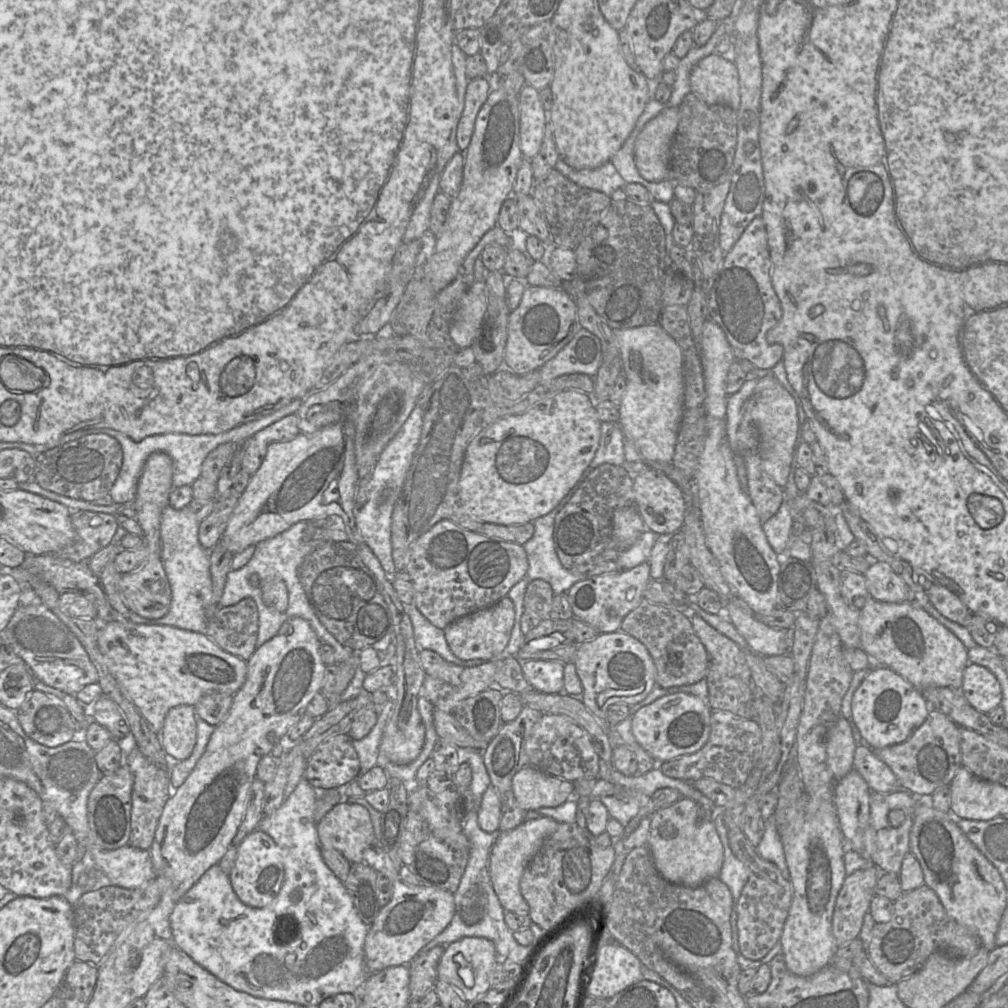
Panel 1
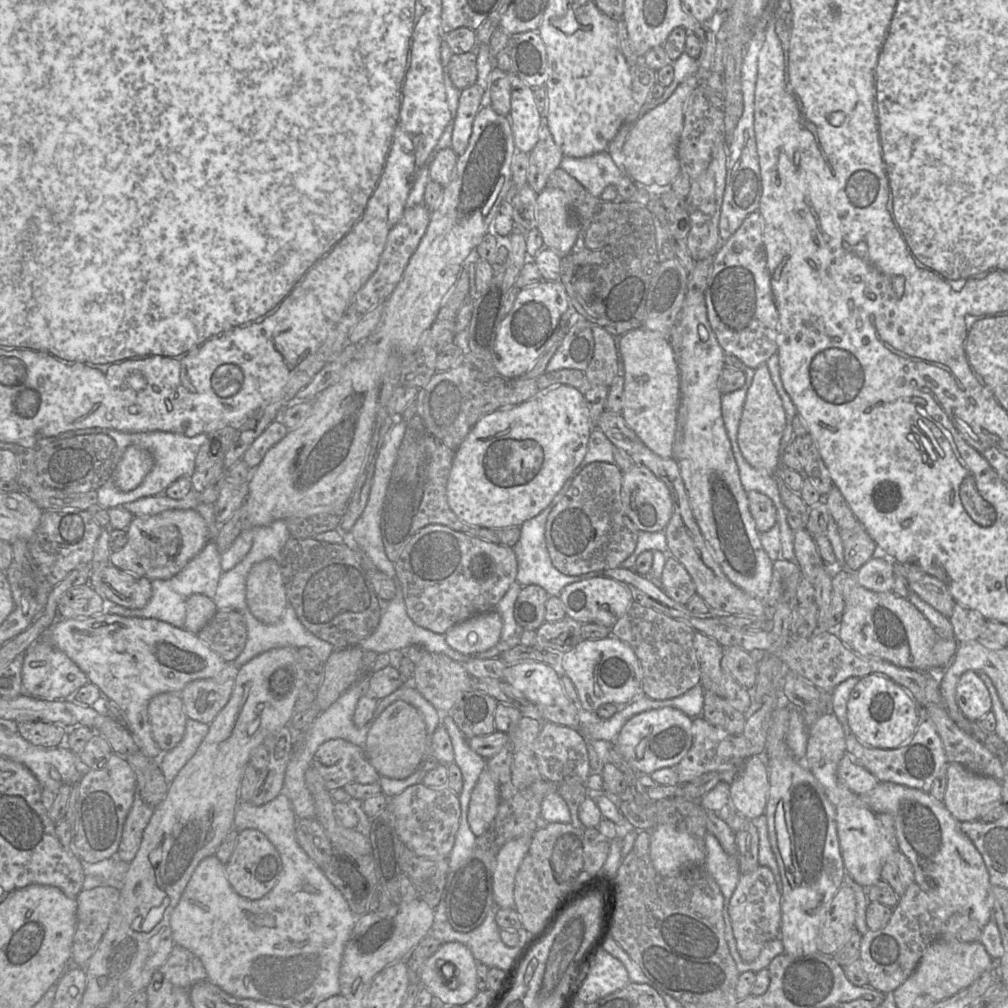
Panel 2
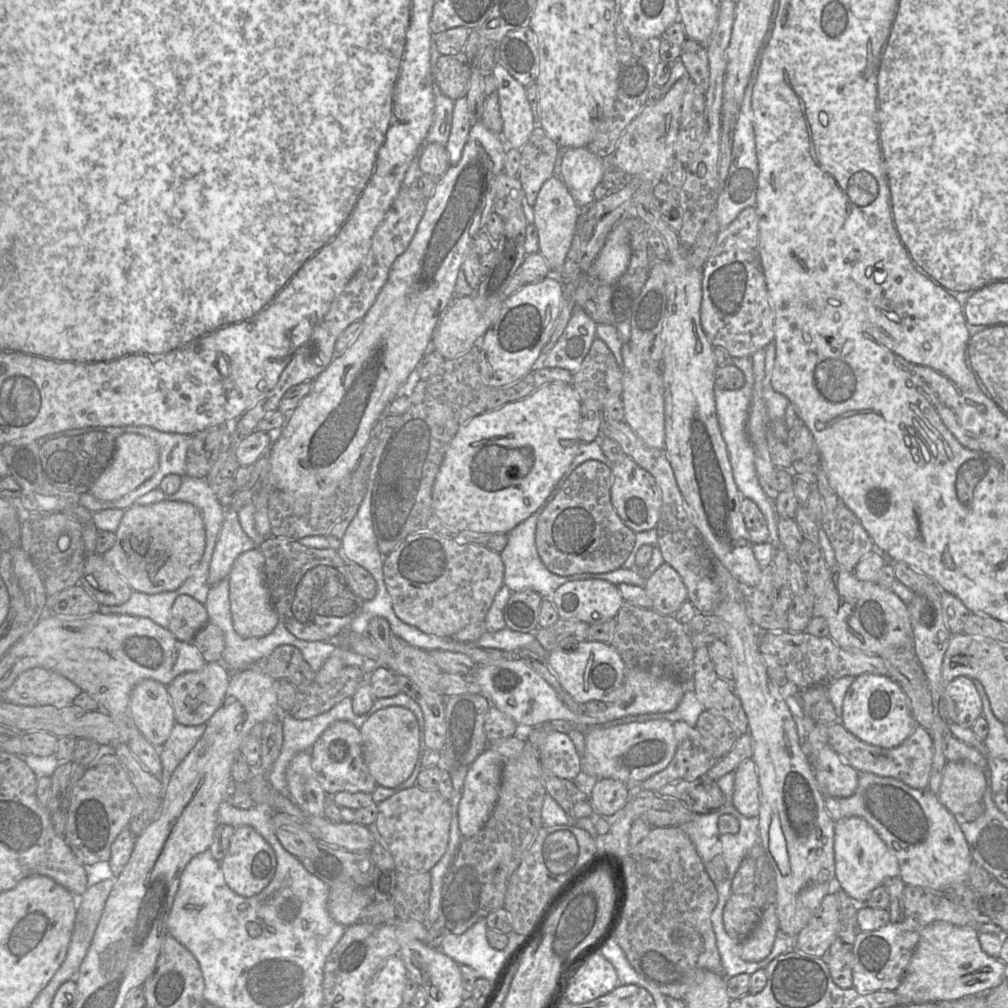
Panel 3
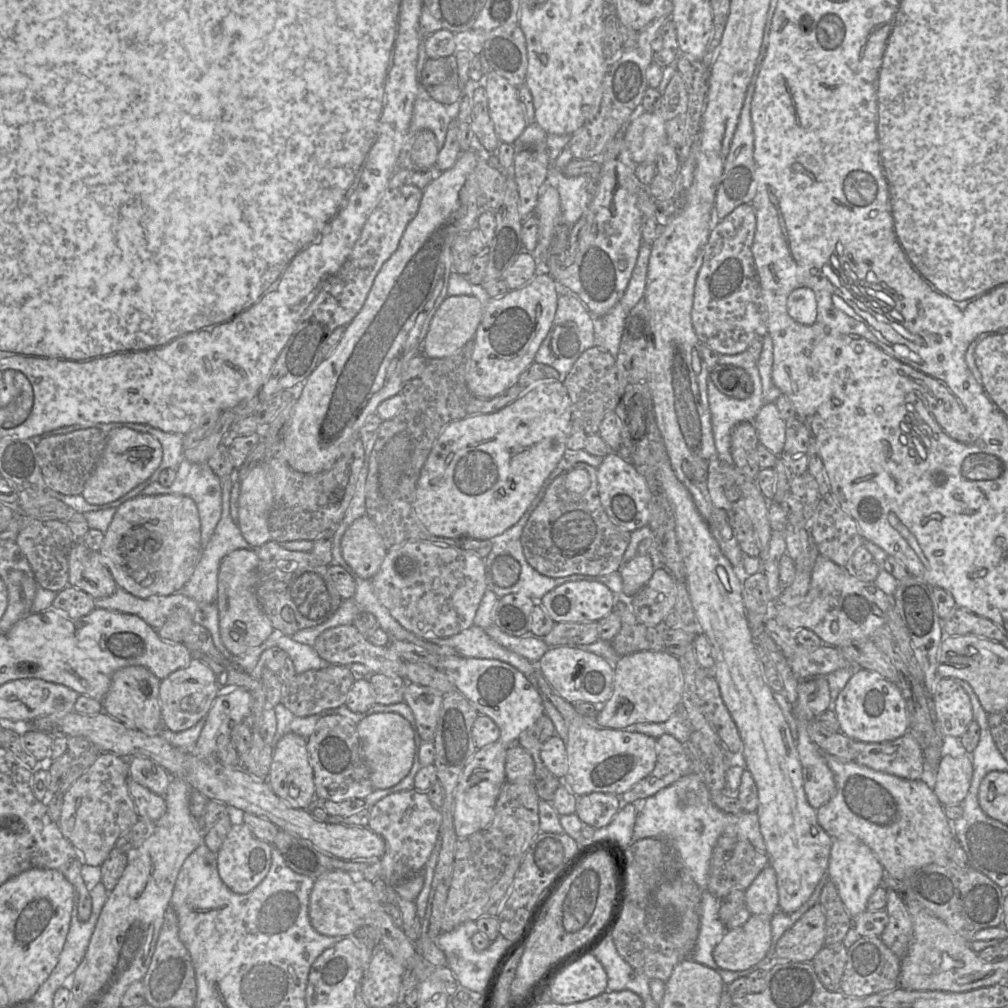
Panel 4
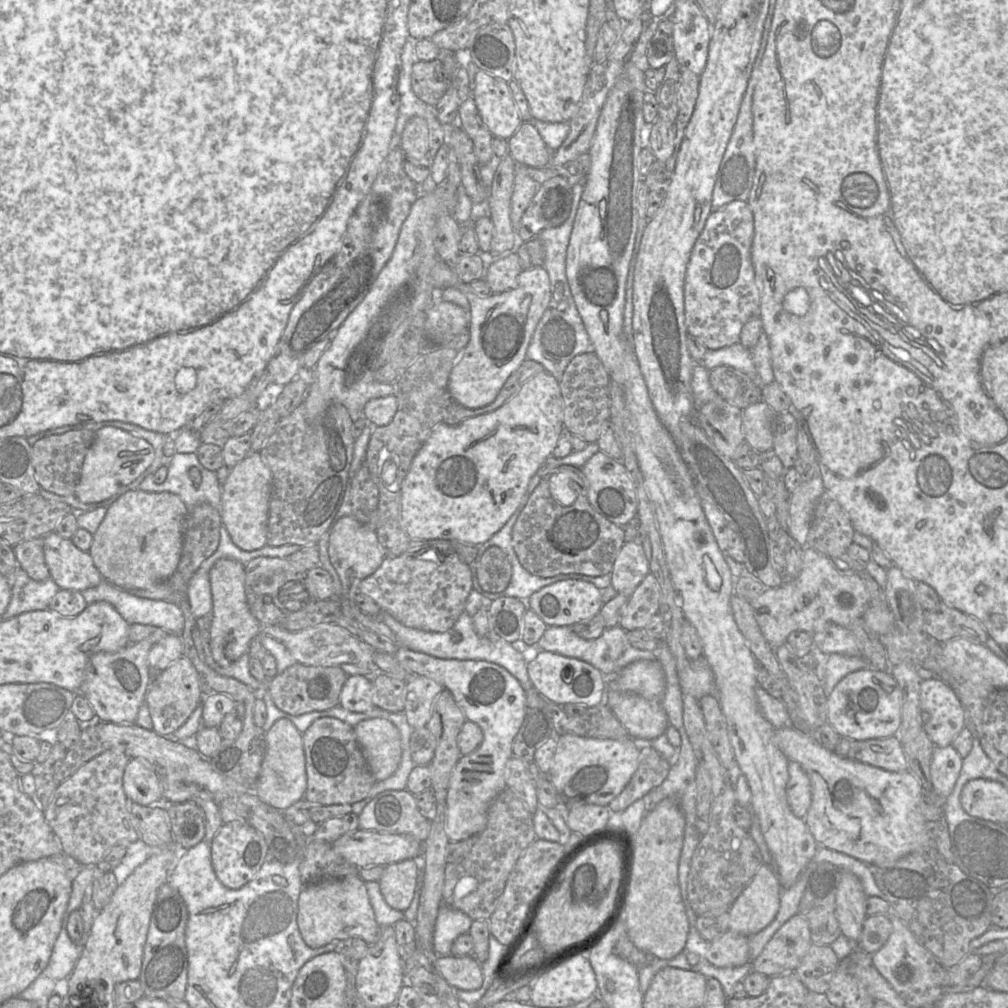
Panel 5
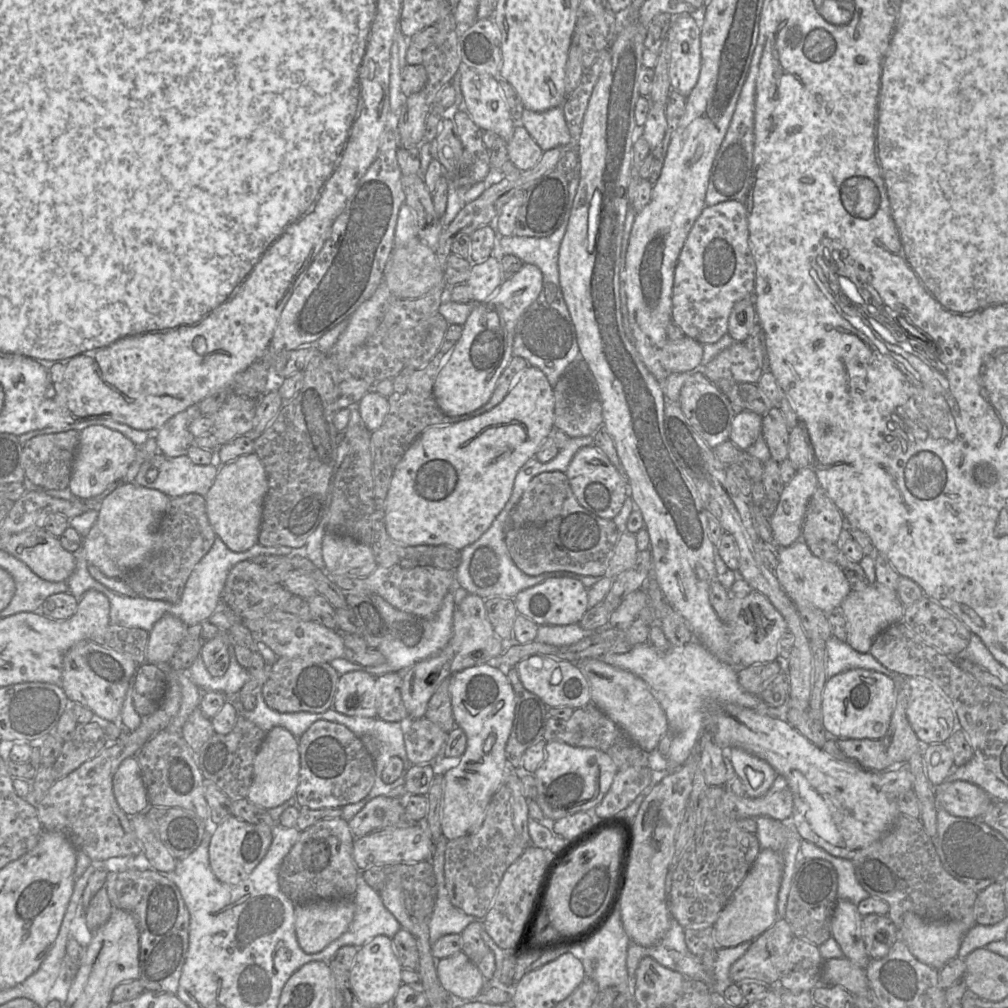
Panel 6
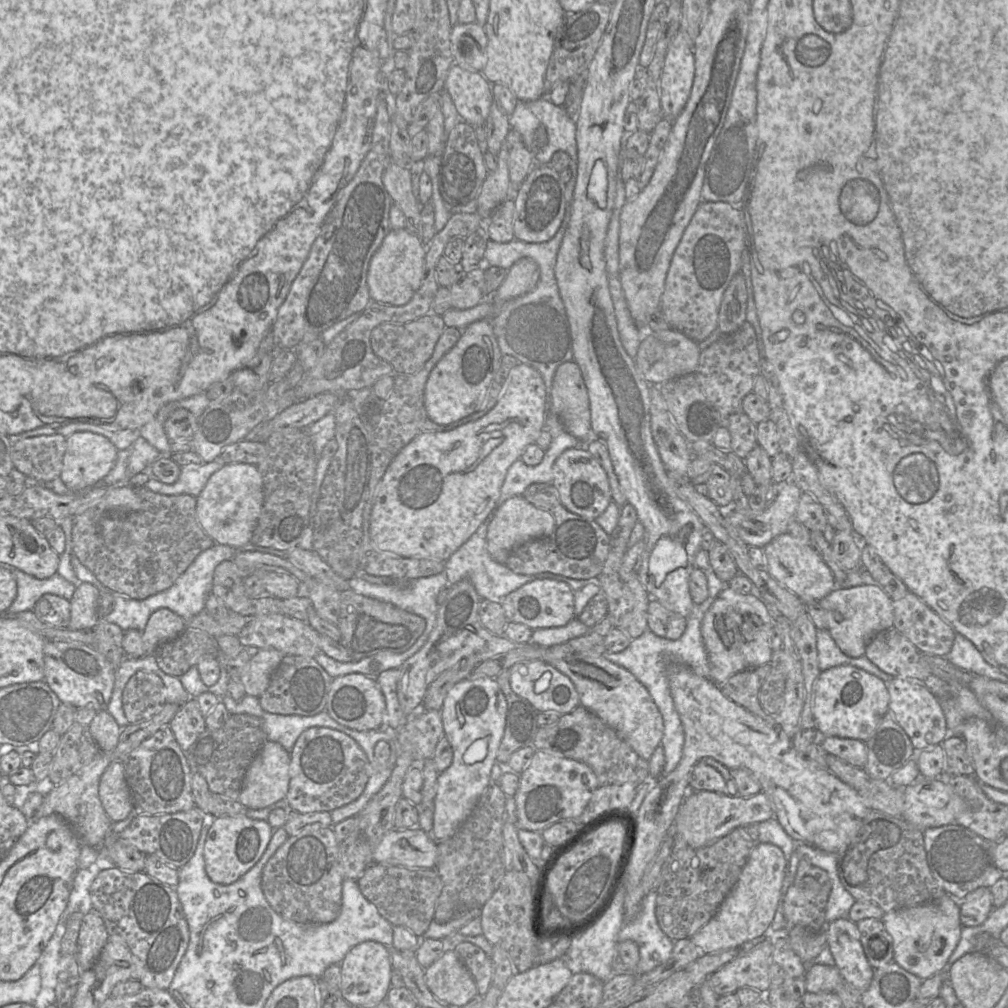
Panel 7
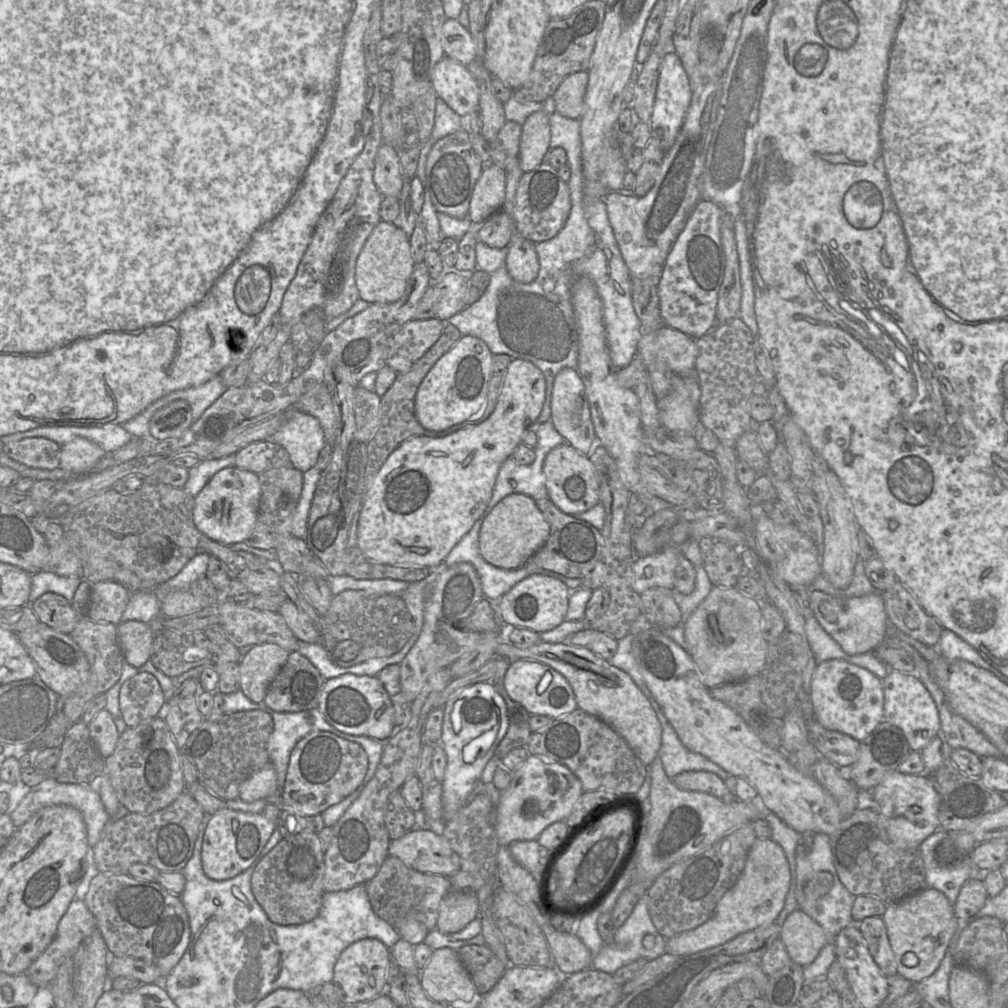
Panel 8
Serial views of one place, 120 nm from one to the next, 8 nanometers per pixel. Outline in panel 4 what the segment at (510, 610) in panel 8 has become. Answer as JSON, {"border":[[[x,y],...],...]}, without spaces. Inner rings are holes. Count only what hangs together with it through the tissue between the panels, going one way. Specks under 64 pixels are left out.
{"border":[[[569,581],[539,601],[555,623],[598,622],[615,610],[615,594],[597,581]]]}

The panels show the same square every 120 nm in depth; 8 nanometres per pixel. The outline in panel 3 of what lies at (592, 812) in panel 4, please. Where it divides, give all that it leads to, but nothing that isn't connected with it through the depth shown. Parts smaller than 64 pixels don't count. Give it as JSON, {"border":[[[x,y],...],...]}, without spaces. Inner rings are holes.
{"border":[[[603,778],[598,779],[592,788],[590,803],[594,815],[610,817],[624,809],[630,798],[630,787],[624,783]]]}

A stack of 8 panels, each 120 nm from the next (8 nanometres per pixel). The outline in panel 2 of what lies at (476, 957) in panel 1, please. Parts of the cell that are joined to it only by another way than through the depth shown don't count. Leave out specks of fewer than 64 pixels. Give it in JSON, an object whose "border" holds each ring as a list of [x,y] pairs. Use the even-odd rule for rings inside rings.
{"border":[[[445,942],[425,962],[421,980],[438,1002],[445,1005],[465,1004],[479,992],[477,988],[477,961],[462,943]]]}

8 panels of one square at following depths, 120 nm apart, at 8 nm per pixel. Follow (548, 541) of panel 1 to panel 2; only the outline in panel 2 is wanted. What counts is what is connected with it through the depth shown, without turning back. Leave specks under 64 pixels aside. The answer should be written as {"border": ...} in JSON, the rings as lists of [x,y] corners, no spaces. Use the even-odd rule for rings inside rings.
{"border":[[[559,491],[551,503],[539,515],[525,521],[521,525],[520,538],[512,548],[518,562],[516,582],[518,582],[522,587],[527,585],[538,585],[542,587],[549,594],[549,596],[559,596],[561,590],[569,584],[587,580],[592,577],[603,577],[602,573],[596,572],[589,572],[580,576],[567,576],[557,570],[551,561],[545,539],[546,523],[548,515],[560,502],[564,495],[565,494],[560,494]]]}

